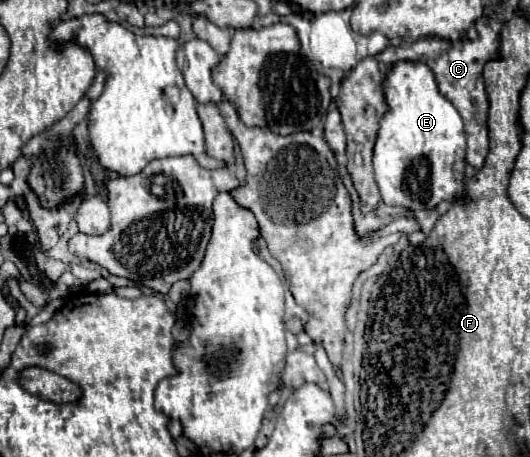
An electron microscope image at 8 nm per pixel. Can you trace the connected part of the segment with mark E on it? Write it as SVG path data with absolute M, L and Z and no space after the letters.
M396 62L384 84L384 98L388 112L380 120L380 130L374 146L374 176L380 188L384 204L404 206L412 212L424 208L436 208L442 200L456 200L464 192L464 156L466 156L466 134L462 118L456 108L438 92L432 70L424 62Z

